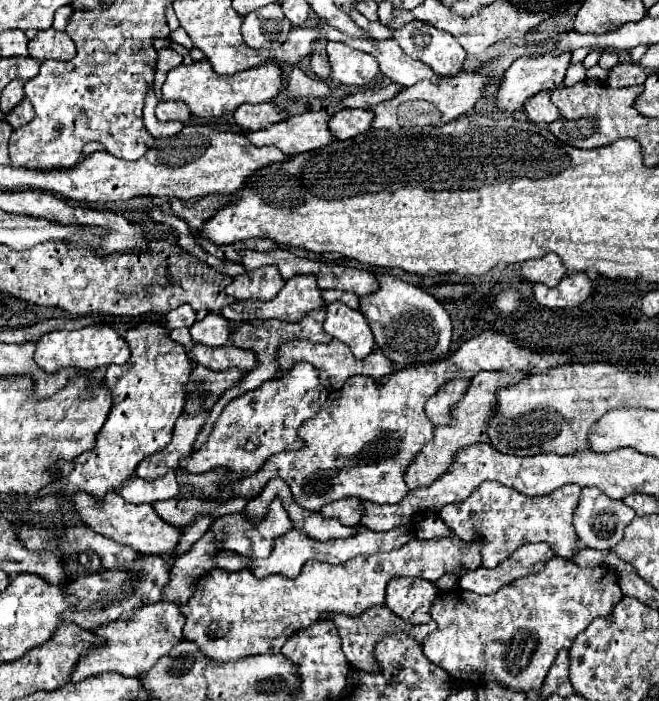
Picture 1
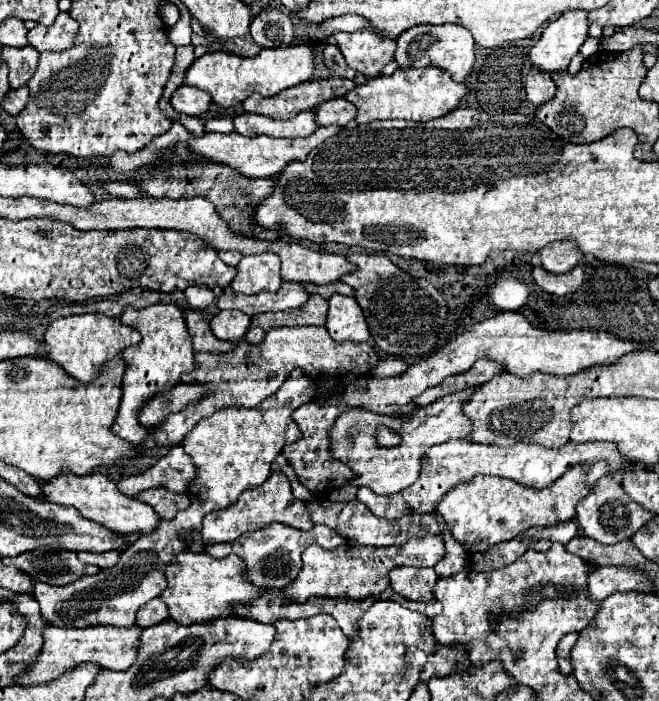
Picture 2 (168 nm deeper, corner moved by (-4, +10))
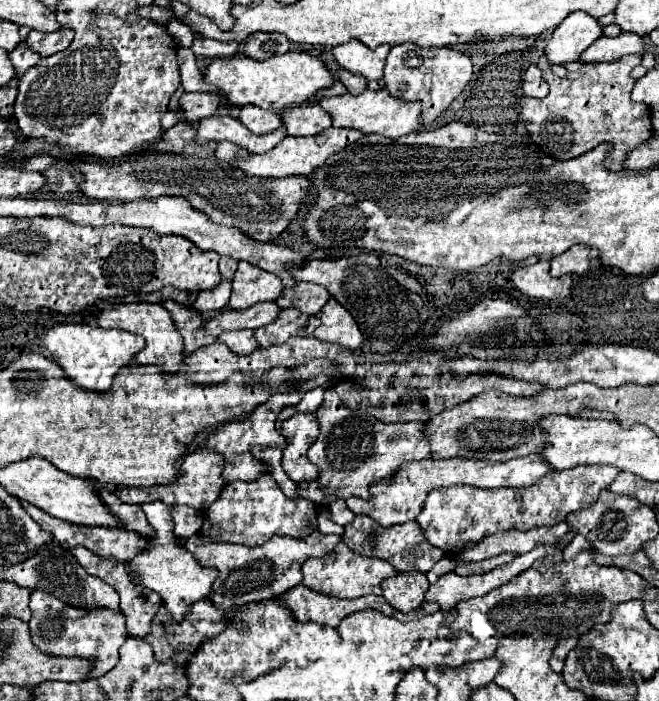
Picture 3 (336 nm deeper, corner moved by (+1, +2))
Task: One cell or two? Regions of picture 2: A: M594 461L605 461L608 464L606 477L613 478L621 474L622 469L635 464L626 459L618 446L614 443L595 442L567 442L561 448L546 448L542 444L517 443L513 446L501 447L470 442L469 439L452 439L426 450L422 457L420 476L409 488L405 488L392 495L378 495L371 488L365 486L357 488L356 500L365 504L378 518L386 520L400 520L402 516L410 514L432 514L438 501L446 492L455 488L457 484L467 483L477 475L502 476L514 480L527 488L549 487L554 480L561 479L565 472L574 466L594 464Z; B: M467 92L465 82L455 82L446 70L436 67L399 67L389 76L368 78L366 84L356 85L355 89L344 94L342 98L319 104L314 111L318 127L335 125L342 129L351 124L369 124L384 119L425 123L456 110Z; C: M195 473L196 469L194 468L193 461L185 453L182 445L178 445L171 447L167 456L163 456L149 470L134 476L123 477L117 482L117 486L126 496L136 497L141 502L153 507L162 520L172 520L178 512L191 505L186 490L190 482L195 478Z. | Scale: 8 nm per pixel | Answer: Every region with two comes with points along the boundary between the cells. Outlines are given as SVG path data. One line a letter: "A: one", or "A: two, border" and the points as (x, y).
A: one
B: two, border (344, 96), (357, 110), (353, 123)
C: two, border (185, 493), (173, 492), (164, 487), (150, 487), (135, 496)

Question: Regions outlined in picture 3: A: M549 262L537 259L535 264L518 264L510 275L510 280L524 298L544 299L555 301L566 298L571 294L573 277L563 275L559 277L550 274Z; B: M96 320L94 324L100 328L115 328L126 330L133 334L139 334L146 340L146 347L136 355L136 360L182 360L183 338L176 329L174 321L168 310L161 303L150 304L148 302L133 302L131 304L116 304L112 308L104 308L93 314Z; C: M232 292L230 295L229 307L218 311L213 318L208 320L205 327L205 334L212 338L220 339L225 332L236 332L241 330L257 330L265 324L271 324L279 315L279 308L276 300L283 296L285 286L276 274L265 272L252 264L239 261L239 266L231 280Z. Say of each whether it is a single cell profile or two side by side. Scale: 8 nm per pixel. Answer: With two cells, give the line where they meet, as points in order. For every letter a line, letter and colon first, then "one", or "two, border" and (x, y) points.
A: one
B: one
C: two, border (275, 301), (260, 301), (245, 309), (229, 307)

